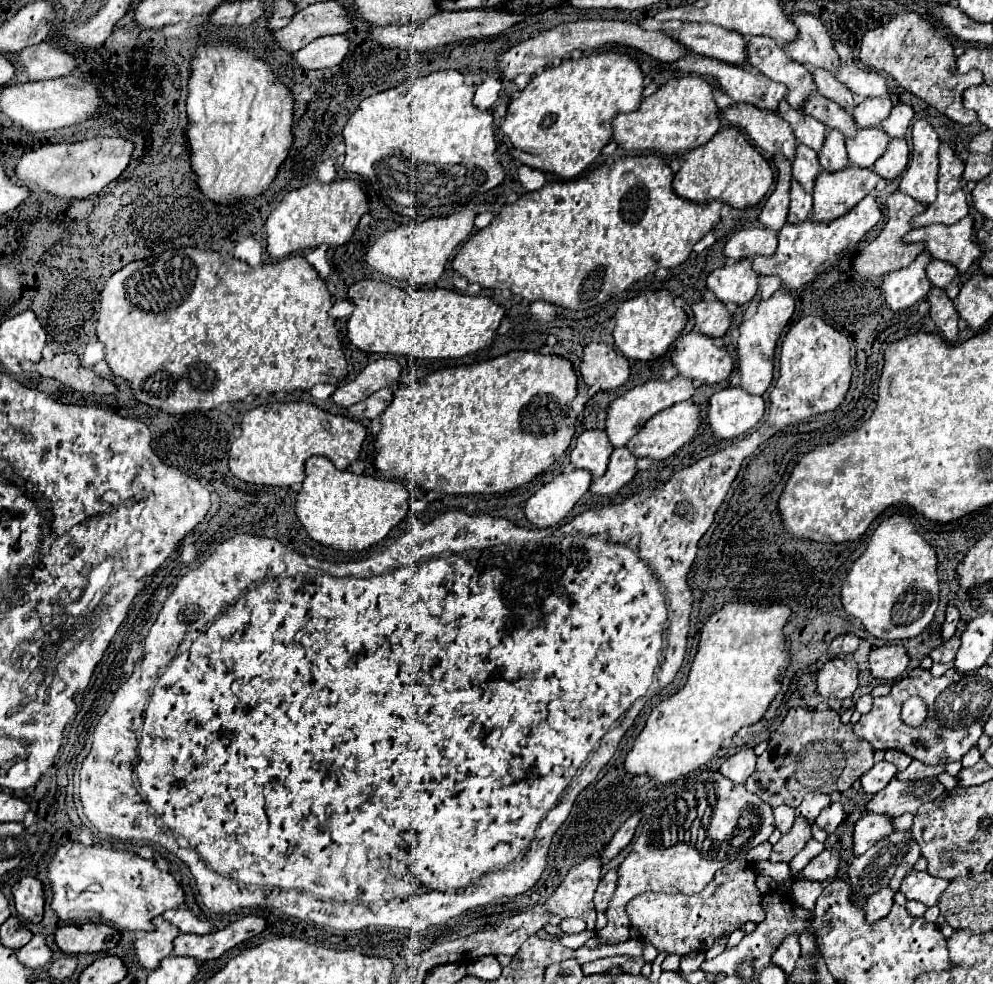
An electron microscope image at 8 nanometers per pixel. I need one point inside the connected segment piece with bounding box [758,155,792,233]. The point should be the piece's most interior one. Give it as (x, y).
(774, 213)

